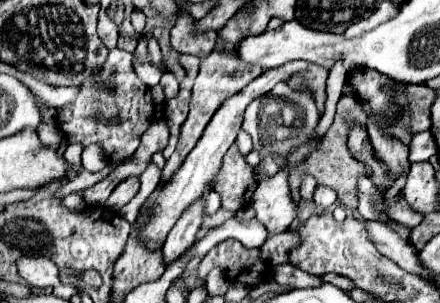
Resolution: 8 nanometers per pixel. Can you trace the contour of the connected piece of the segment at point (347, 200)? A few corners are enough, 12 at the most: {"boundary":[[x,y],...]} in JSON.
{"boundary":[[342,97],[322,145],[290,171],[292,197],[304,175],[358,207],[358,179],[372,177],[348,151],[352,123],[368,115]]}

